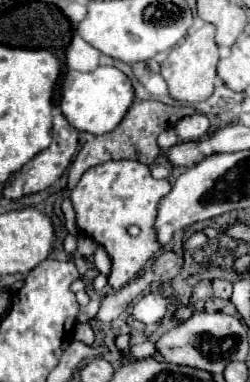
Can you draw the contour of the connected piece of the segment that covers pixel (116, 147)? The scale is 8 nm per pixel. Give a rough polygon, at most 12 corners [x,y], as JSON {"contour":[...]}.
{"contour":[[137,100],[109,134],[93,136],[69,168],[69,188],[109,160],[151,166],[157,136],[191,106]]}

